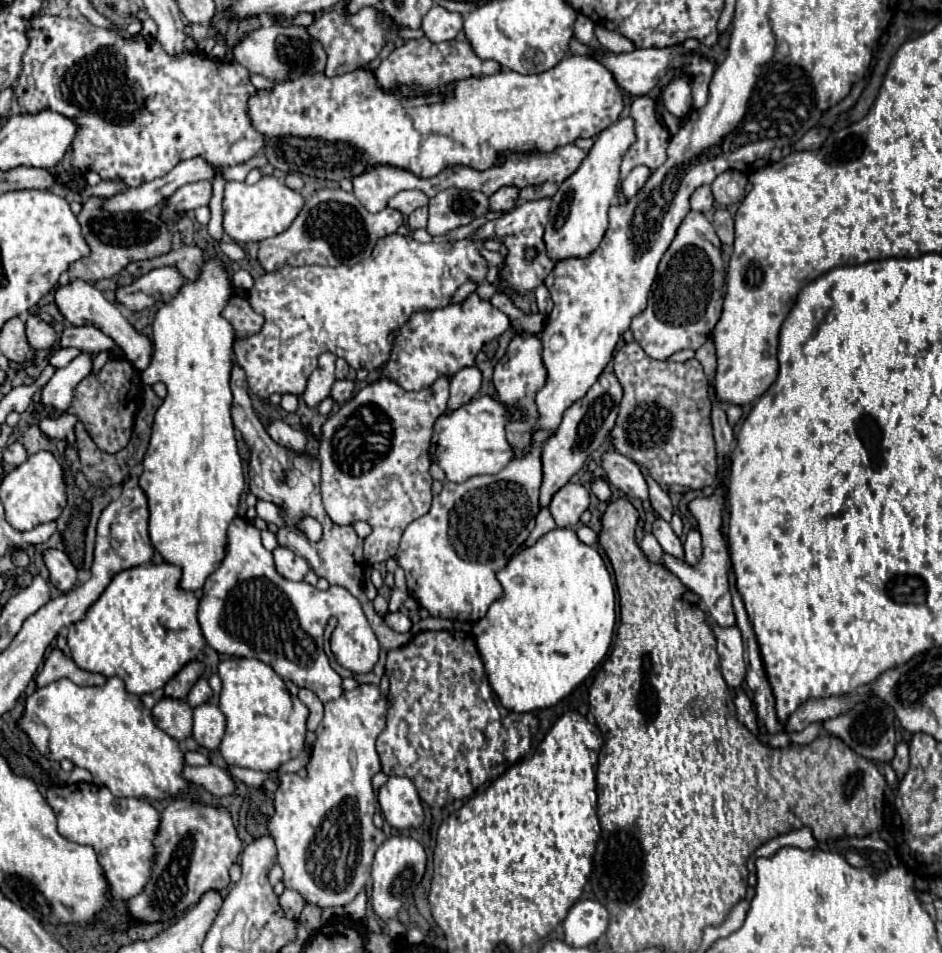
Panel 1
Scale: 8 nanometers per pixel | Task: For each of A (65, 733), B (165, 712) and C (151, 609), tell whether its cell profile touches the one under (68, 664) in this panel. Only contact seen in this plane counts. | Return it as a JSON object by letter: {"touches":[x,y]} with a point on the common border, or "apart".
{"A":{"touches":[73,682]},"B":"apart","C":{"touches":[84,669]}}

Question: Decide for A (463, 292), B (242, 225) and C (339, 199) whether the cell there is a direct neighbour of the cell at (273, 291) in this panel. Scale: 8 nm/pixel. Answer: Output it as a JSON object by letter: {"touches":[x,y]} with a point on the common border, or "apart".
{"A":{"touches":[459,287]},"B":"apart","C":{"touches":[336,265]}}

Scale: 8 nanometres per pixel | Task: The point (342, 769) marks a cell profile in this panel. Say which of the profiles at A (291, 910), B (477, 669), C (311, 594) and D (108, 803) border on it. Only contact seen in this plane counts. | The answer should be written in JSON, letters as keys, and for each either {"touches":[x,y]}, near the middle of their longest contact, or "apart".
{"A":{"touches":[298,892]},"B":{"touches":[380,733]},"C":{"touches":[333,699]},"D":"apart"}

